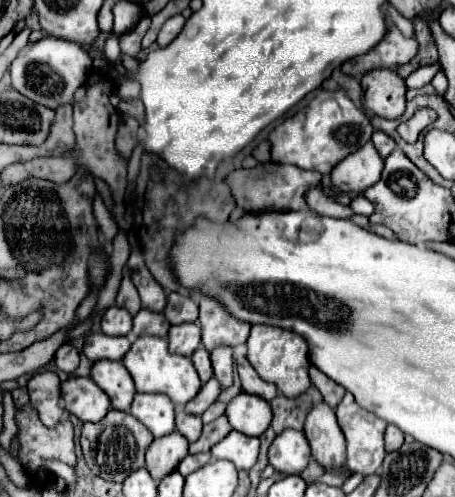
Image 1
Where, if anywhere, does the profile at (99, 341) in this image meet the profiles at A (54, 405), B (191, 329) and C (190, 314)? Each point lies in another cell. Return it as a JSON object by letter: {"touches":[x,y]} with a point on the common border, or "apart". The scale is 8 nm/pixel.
{"A":"apart","B":"apart","C":"apart"}

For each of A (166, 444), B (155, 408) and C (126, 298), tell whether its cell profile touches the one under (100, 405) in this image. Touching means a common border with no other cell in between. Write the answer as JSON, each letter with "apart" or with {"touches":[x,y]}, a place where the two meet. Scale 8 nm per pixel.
{"A":"apart","B":"apart","C":"apart"}

